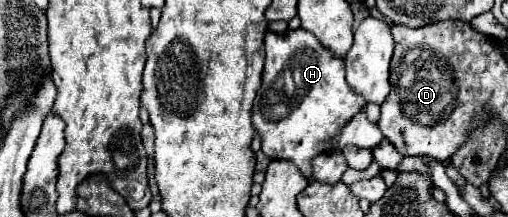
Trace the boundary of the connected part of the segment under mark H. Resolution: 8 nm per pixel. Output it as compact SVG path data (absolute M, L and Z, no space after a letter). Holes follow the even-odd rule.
M287 29L285 33L267 31L265 53L263 85L253 105L253 125L263 139L261 151L271 159L293 161L303 177L309 177L309 161L323 153L329 139L365 107L363 97L347 85L345 61L323 49L317 37L305 29ZM271 93L277 93L279 101L271 103Z

